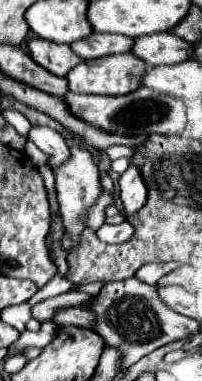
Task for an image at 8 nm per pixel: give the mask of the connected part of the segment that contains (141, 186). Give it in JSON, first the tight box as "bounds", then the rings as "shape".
{"bounds":[120,166,148,216],"shape":[[[128,166],[128,170],[120,176],[120,198],[124,204],[126,216],[138,212],[146,204],[148,188],[140,176],[140,170],[136,166]]]}

